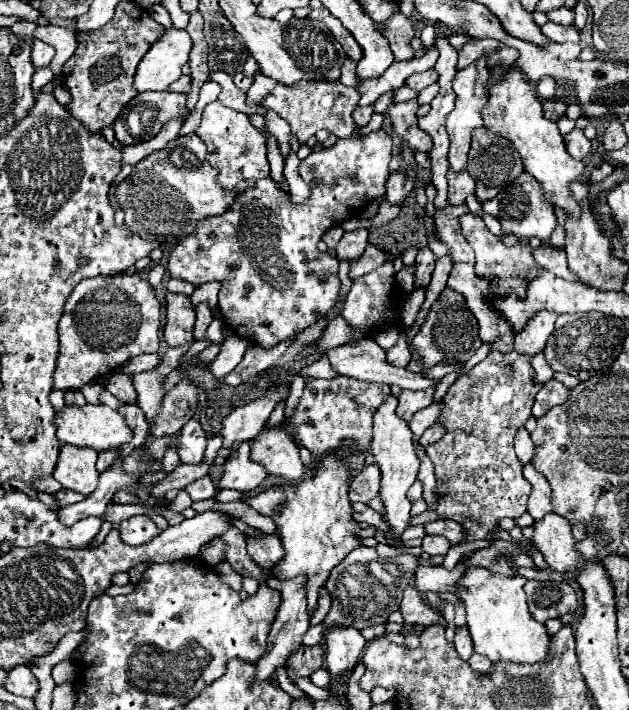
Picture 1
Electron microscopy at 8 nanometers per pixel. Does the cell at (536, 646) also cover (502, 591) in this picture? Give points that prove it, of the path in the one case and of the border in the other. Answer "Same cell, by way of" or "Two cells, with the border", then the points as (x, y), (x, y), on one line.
Same cell, by way of (509, 620)

